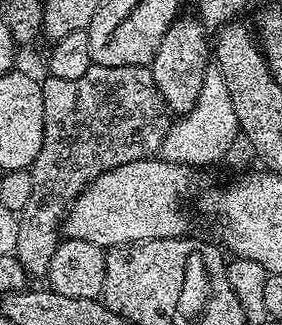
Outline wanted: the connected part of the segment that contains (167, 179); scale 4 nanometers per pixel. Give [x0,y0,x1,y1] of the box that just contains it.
[62,157,193,248]

